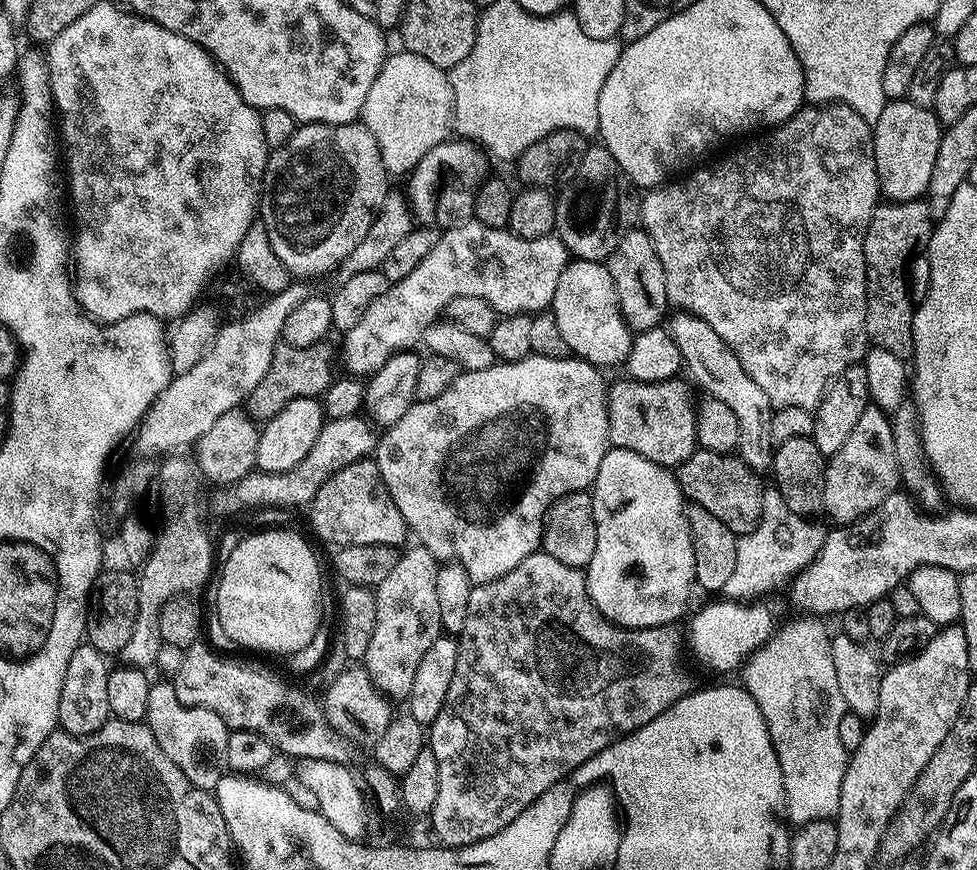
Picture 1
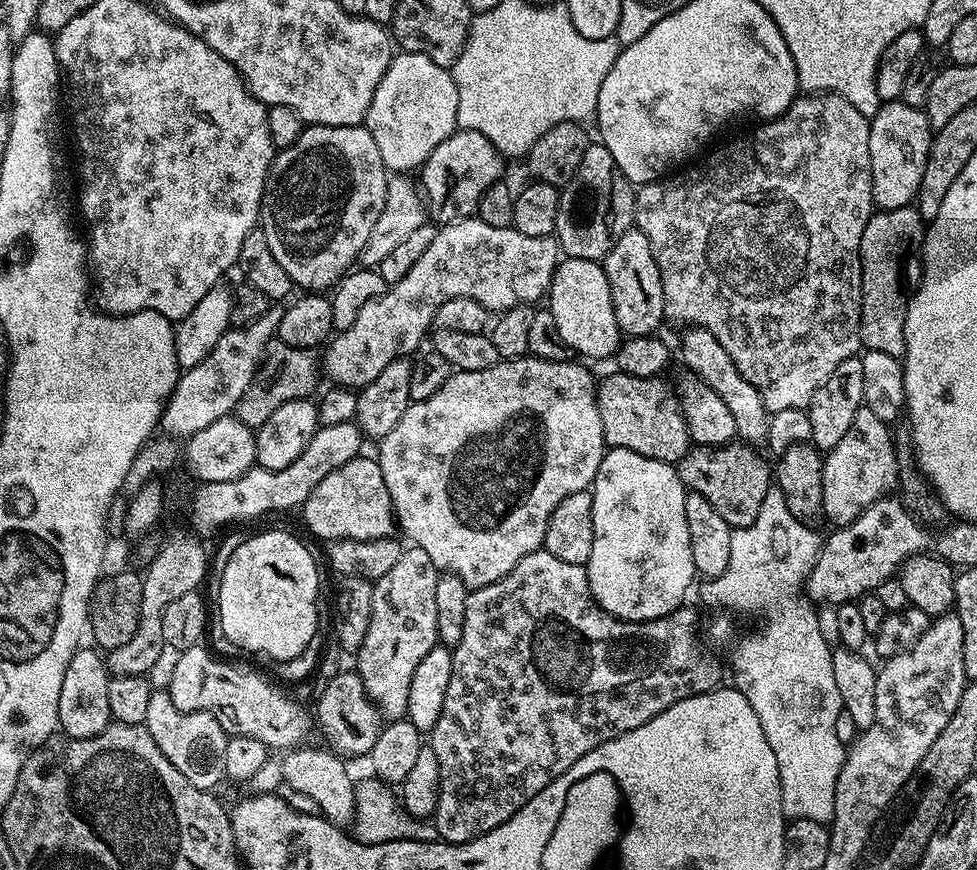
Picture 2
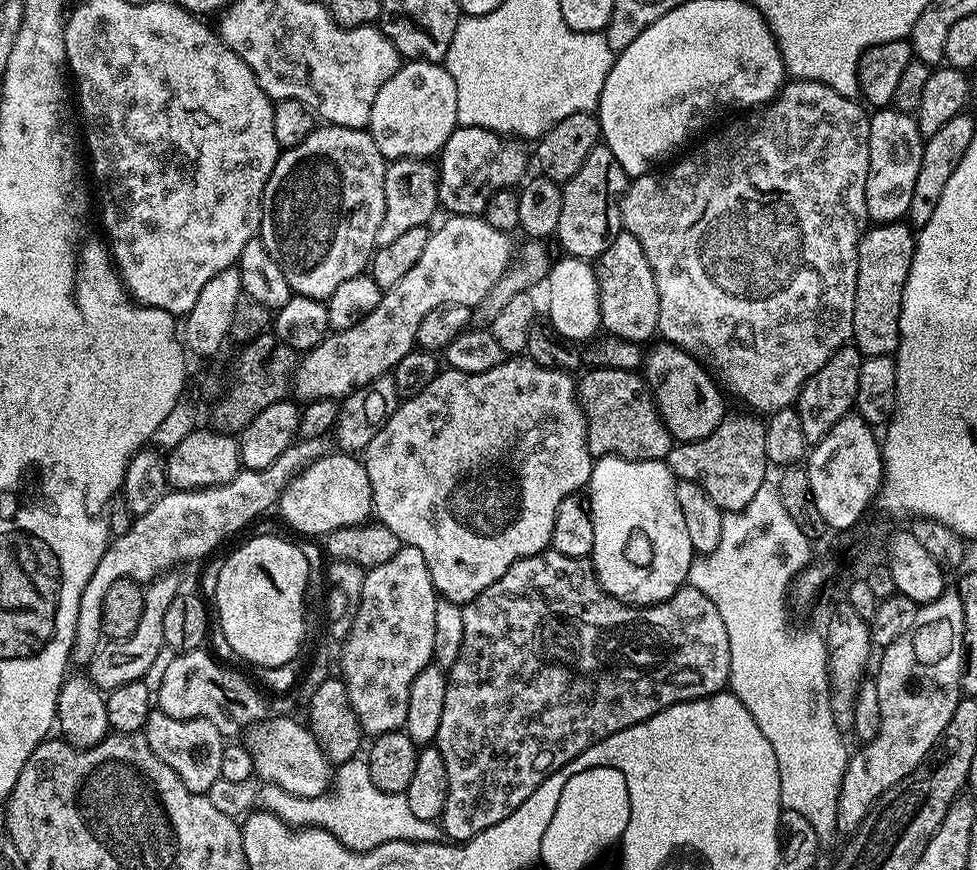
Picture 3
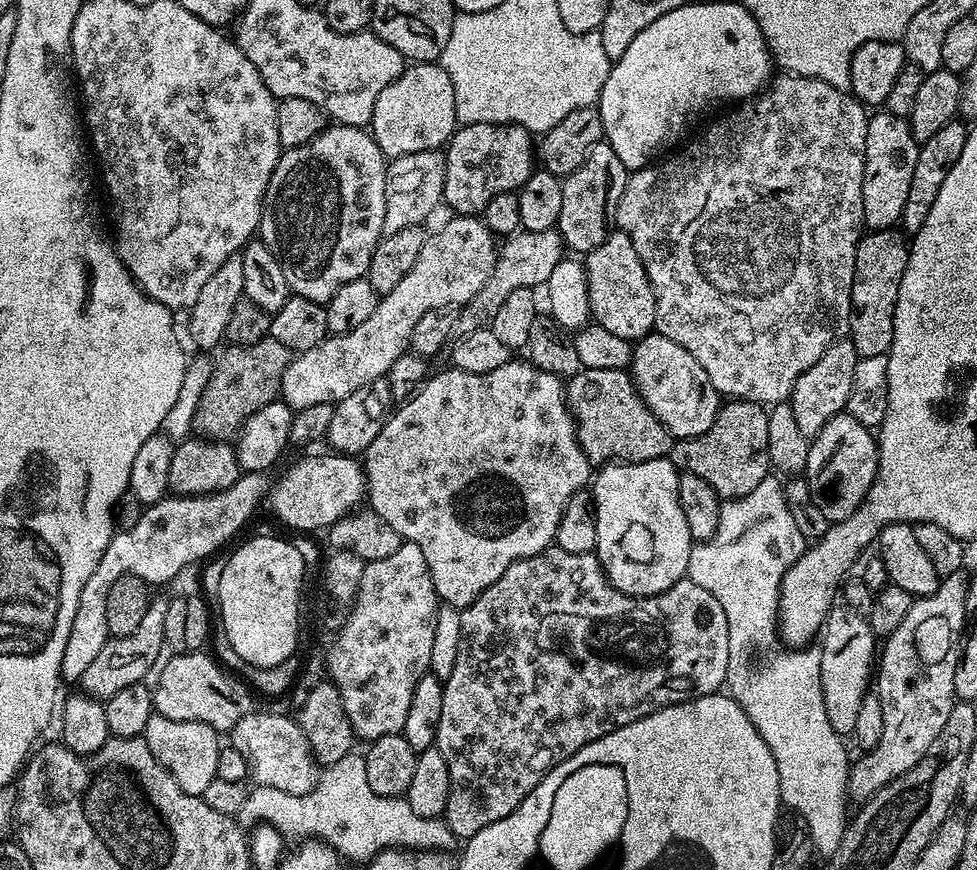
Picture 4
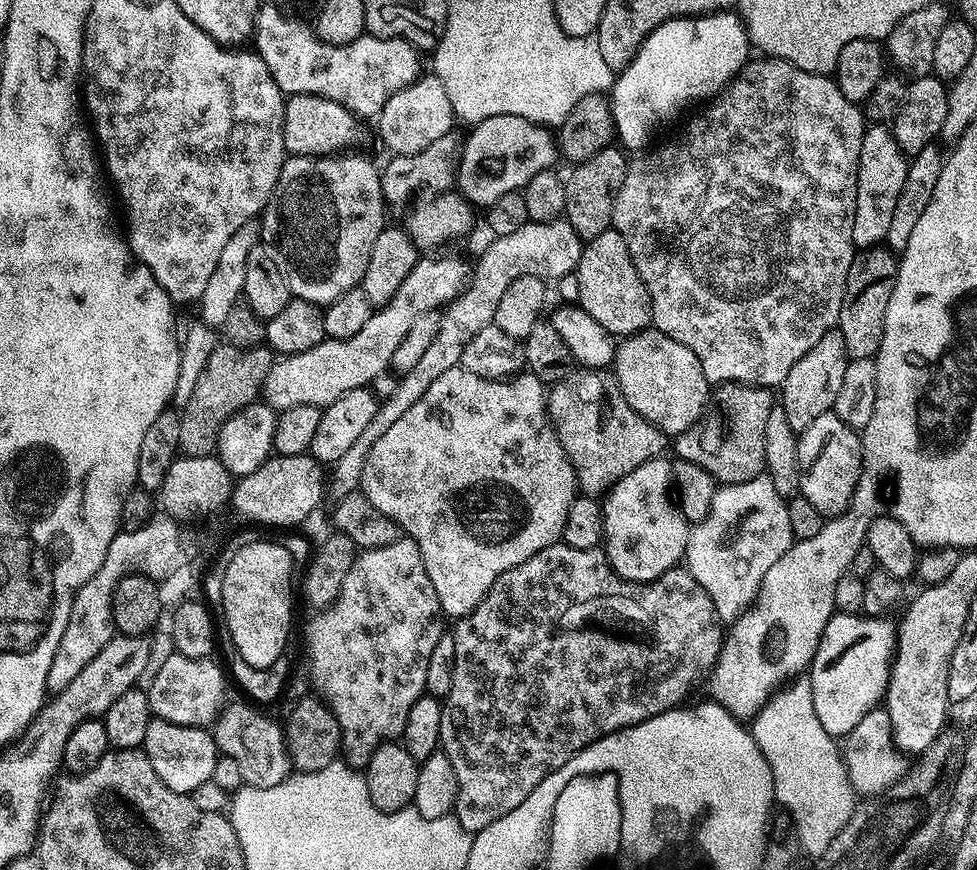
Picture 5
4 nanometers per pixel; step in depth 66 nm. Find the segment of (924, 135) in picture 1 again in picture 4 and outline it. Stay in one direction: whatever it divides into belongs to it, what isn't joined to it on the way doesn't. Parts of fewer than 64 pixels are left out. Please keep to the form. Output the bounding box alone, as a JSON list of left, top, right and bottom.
[862,110,920,229]

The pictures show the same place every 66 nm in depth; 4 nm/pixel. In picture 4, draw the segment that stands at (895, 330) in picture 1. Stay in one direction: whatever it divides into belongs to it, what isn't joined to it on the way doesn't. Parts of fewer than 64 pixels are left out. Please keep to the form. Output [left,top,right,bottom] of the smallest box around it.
[848,228,909,357]

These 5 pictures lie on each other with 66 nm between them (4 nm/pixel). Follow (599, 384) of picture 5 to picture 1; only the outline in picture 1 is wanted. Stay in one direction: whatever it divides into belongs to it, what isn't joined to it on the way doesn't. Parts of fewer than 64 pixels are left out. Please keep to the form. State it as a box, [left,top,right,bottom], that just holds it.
[608,378,698,470]

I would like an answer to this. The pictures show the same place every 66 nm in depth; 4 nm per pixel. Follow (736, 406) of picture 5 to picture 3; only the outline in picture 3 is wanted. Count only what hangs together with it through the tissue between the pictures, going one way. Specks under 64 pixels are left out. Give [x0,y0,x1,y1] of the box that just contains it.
[666,414,770,514]

